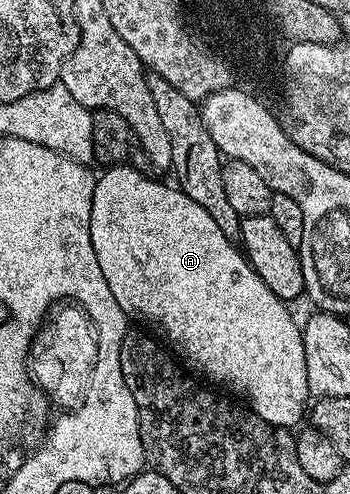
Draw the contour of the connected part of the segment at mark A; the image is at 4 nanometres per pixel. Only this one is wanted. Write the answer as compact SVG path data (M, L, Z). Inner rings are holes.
M111 166L101 172L92 192L90 243L104 282L114 286L122 310L134 310L134 314L154 318L170 334L175 355L187 367L195 366L211 378L211 383L219 382L223 391L239 394L234 396L260 416L260 420L273 426L294 428L302 413L305 410L307 413L312 395L308 388L308 368L304 364L302 326L294 323L291 307L256 276L245 254L220 232L216 220L177 185L165 186L149 178L149 173L131 166Z

